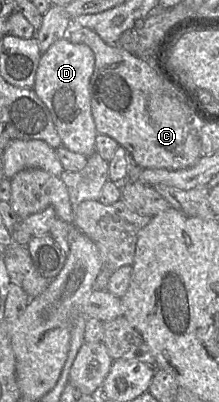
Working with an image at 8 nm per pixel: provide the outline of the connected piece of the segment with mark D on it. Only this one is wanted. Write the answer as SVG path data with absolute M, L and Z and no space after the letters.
M67 38L59 39L42 54L33 87L52 116L62 146L87 158L96 152L98 134L90 100L90 79L94 65L95 56L89 46L72 43Z

